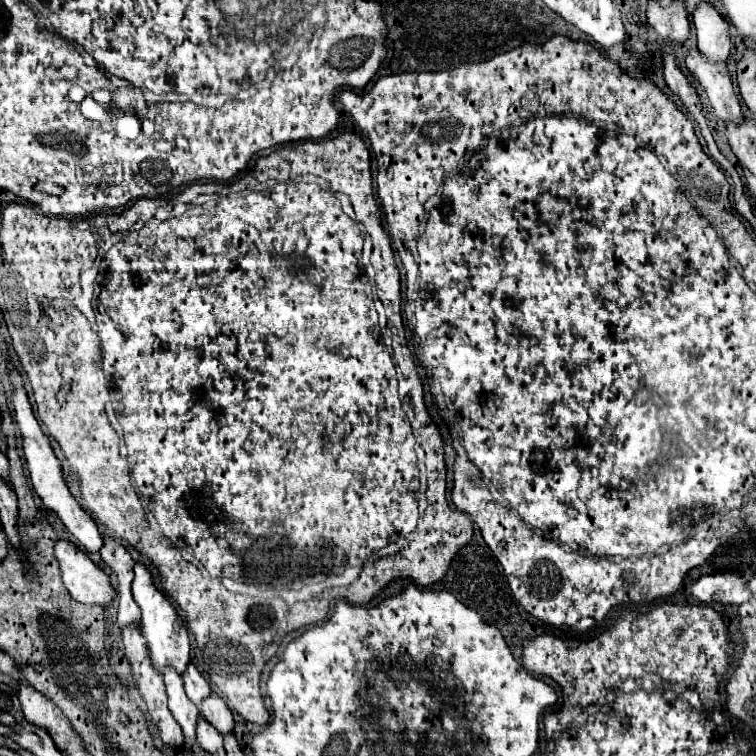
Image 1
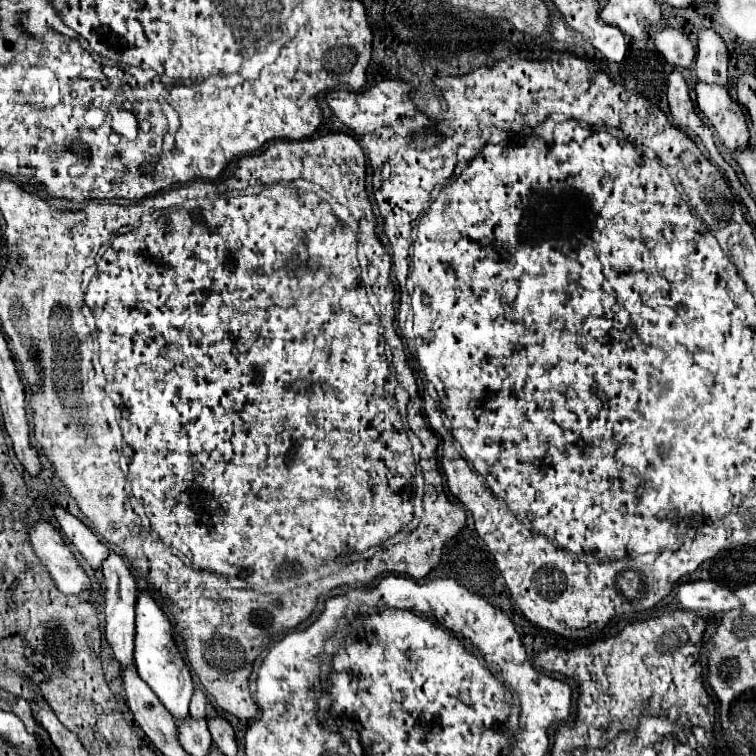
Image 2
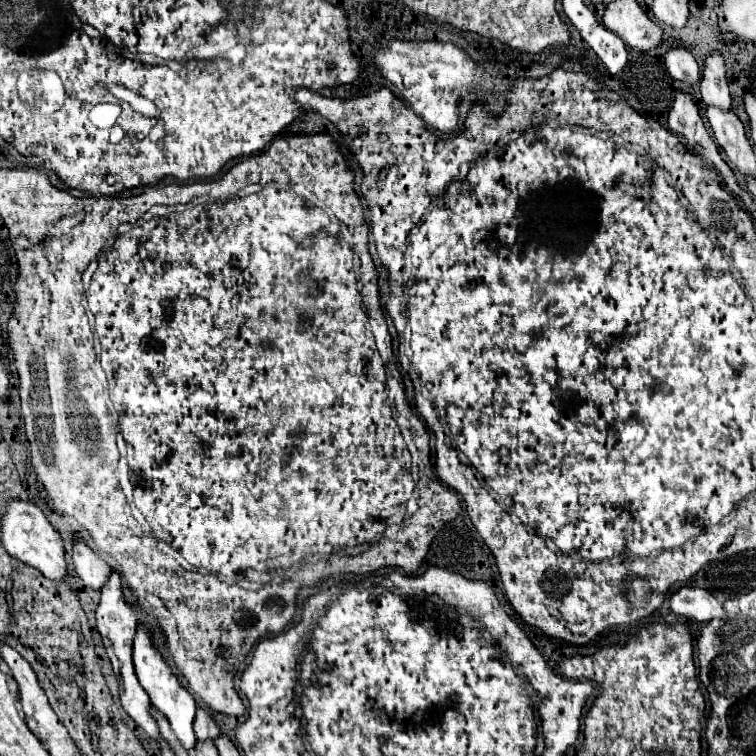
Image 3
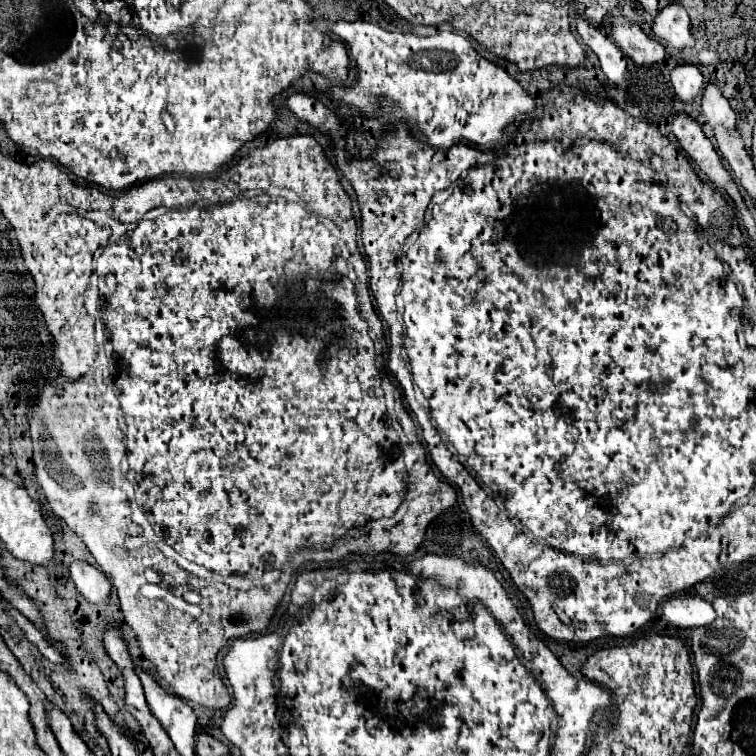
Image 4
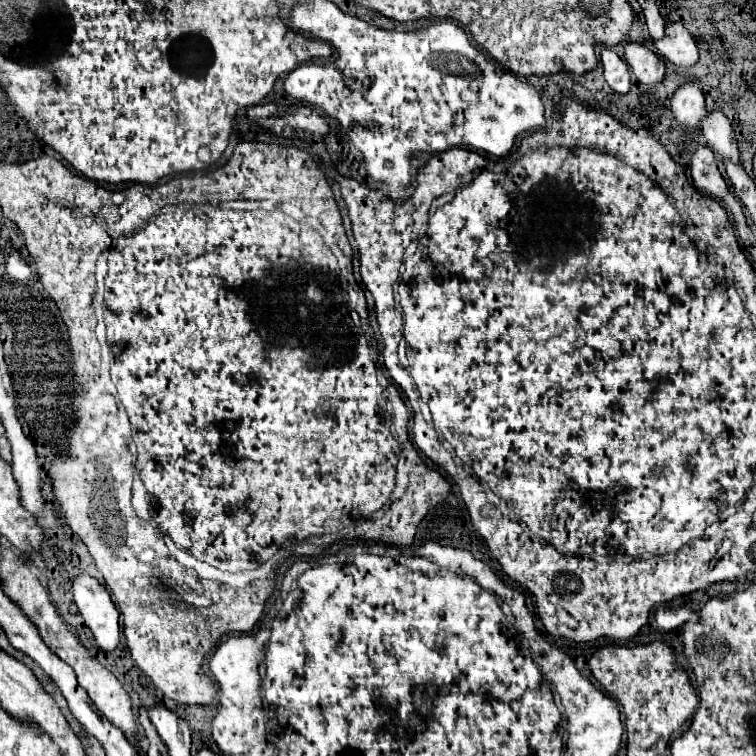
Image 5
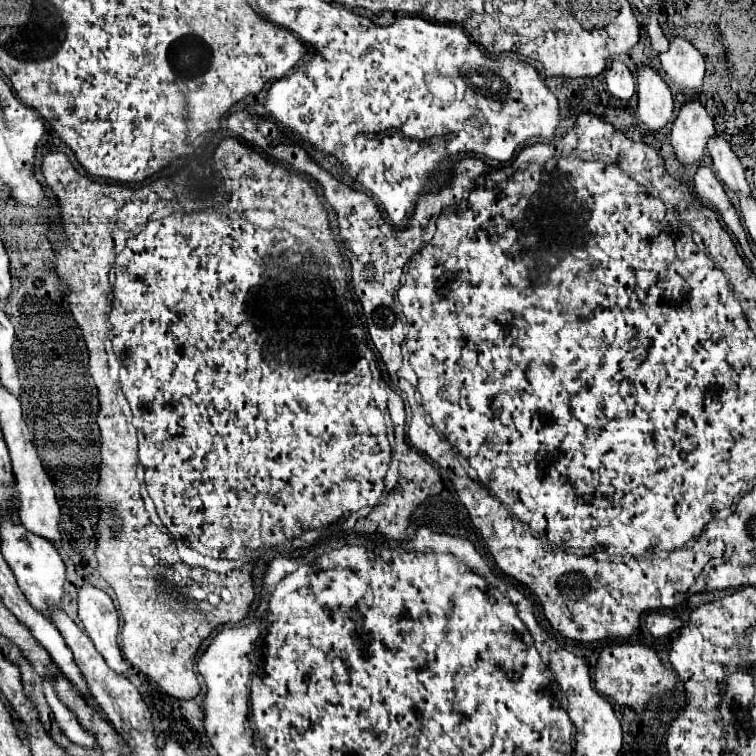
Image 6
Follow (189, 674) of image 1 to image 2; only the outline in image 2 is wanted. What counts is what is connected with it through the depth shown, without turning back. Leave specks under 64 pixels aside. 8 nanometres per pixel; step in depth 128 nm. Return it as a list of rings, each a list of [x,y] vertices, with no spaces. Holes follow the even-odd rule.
[[[194,688],[192,700],[190,700],[190,716],[206,718],[206,716],[214,716],[214,714],[218,714],[218,710],[208,702],[206,694],[200,688]]]

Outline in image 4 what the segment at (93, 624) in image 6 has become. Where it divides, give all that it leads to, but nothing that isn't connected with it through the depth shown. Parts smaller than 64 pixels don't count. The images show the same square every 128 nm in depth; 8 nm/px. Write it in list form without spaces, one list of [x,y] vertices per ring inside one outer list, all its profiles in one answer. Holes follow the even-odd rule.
[[[76,560],[70,564],[70,576],[72,576],[76,588],[80,590],[80,594],[88,602],[98,604],[98,606],[104,606],[108,602],[110,582],[102,570],[98,570],[96,566],[92,566],[88,562]]]

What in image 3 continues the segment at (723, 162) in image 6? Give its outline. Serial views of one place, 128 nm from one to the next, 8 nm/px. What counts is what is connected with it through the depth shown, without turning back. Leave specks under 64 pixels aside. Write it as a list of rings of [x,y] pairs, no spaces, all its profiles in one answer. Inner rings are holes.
[[[716,52],[708,54],[704,60],[702,80],[700,80],[700,94],[704,104],[716,104],[718,108],[730,108],[730,92],[726,82],[726,64],[724,58]]]

